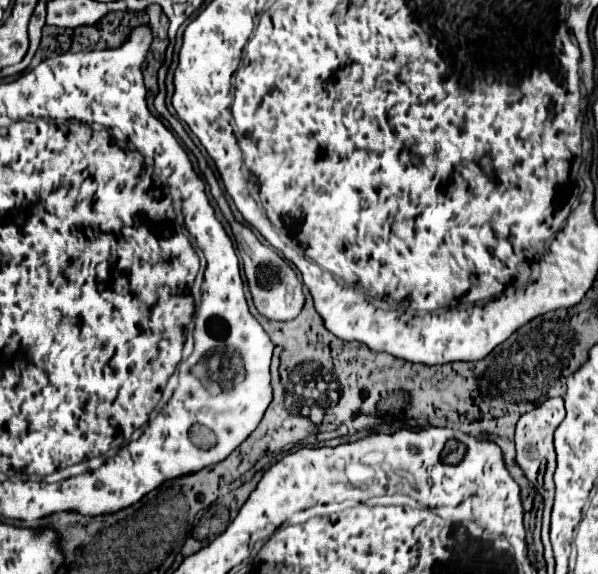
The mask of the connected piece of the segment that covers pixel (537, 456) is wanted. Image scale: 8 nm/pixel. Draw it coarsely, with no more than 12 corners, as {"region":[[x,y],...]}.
{"region":[[561,397],[521,415],[517,463],[553,507],[553,431],[565,417]]}

